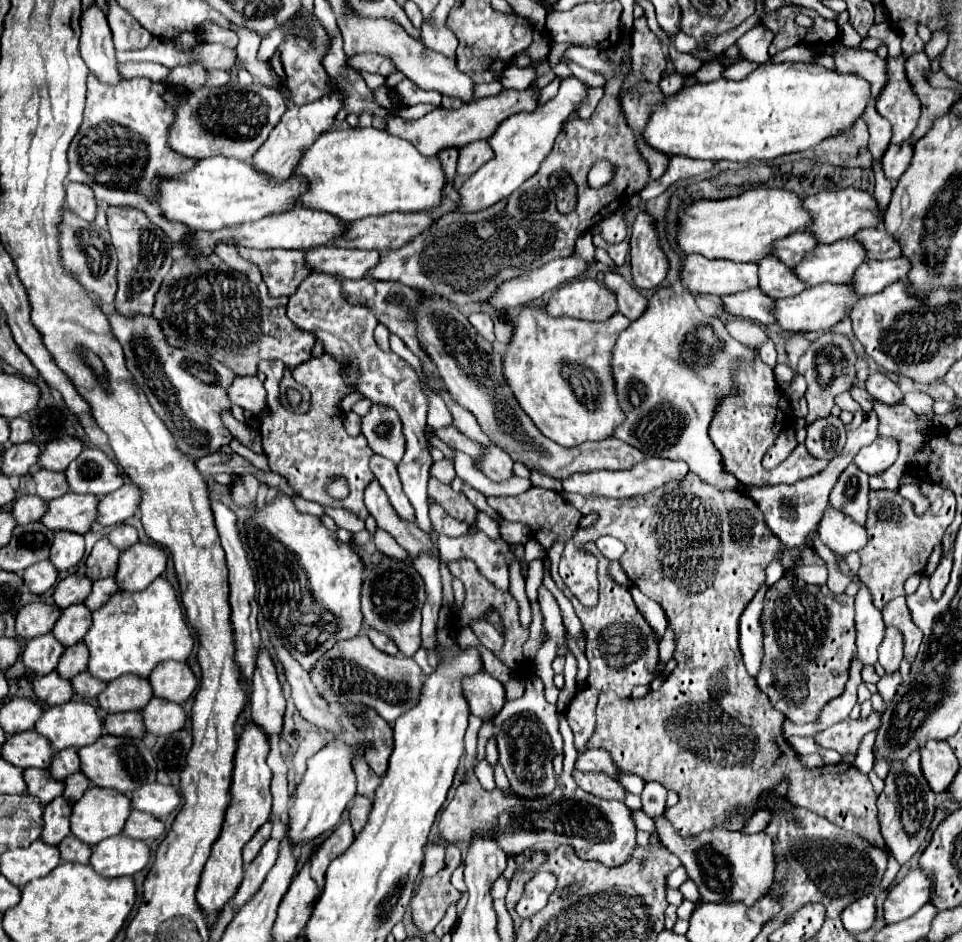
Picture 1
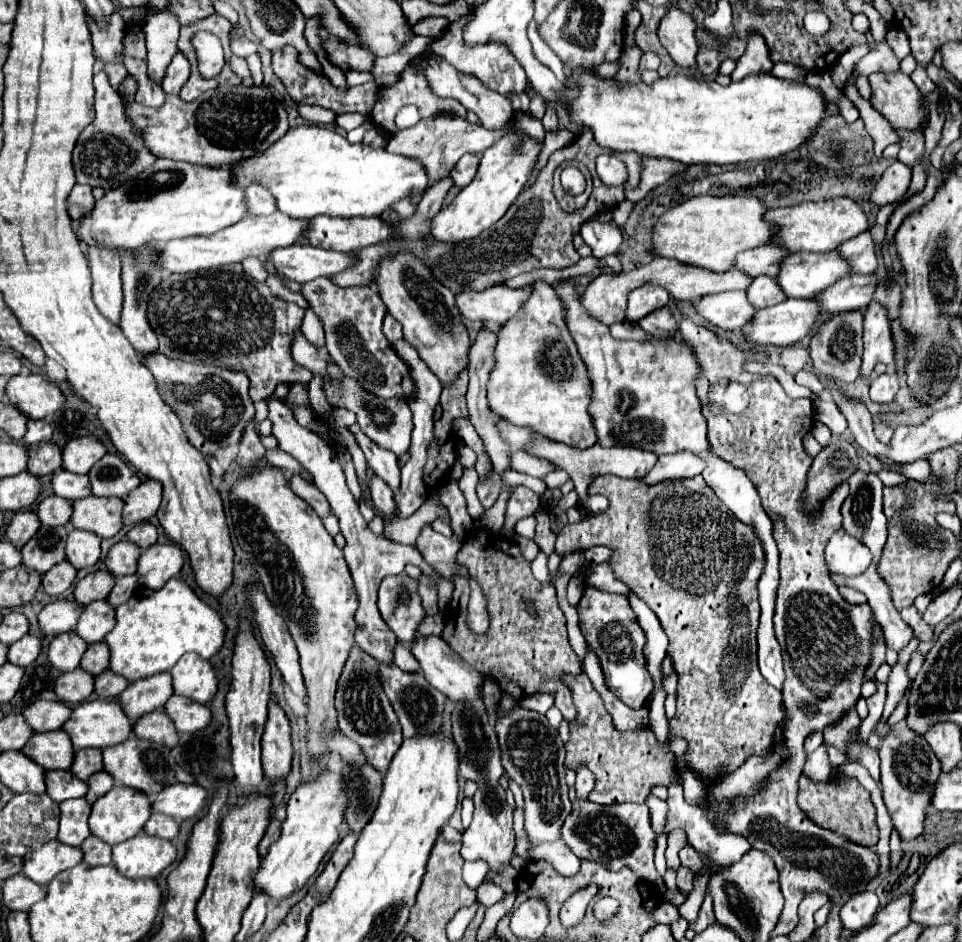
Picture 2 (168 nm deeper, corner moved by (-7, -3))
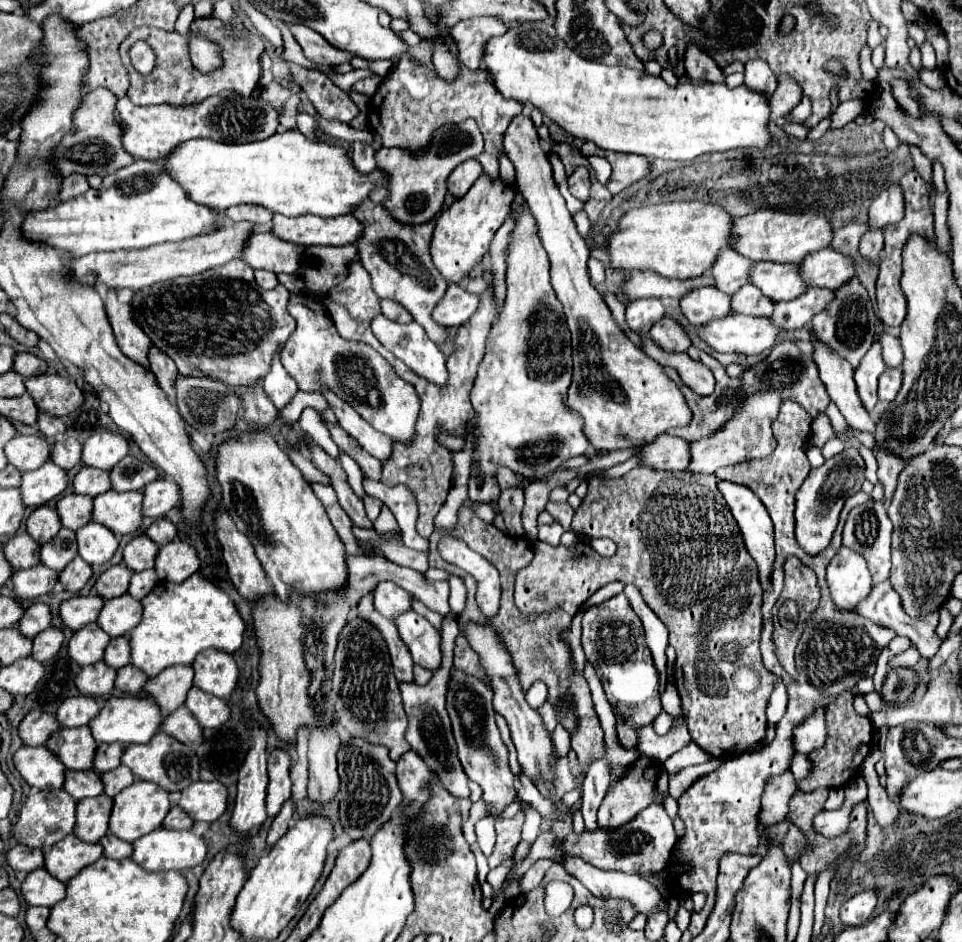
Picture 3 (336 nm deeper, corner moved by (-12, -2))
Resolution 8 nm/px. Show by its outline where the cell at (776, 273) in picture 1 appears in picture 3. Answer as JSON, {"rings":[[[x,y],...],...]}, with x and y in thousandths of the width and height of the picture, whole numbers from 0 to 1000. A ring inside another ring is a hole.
{"rings":[[[773,301],[765,312],[759,314],[759,325],[761,331],[765,333],[775,333],[775,335],[786,335],[786,338],[800,338],[802,335],[802,321],[786,308],[786,304]]]}

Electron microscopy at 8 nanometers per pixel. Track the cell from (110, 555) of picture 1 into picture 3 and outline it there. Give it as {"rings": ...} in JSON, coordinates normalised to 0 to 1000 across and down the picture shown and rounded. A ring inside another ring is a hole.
{"rings":[[[148,567],[148,569],[141,569],[139,573],[135,573],[131,577],[129,599],[133,603],[137,603],[139,607],[148,607],[148,605],[160,603],[162,588],[164,588],[164,577],[158,575],[152,567]]]}

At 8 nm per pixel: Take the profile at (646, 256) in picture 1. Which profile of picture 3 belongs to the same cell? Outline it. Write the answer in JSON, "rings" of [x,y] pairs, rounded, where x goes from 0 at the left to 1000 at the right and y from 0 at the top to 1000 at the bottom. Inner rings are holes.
{"rings":[[[665,316],[651,325],[651,344],[657,352],[663,355],[674,355],[688,335],[690,325],[684,316]]]}

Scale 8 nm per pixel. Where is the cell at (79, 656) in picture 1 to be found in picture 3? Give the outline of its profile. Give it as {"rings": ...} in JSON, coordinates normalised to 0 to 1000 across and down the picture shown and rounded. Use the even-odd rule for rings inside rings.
{"rings":[[[133,675],[119,677],[112,684],[112,690],[108,694],[108,701],[112,703],[112,707],[123,705],[123,709],[129,709],[131,705],[135,705],[135,682],[133,682]]]}

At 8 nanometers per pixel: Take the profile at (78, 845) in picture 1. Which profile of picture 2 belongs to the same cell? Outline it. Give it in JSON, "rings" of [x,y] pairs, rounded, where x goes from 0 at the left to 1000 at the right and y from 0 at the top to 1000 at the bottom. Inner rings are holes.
{"rings":[[[90,889],[84,895],[84,903],[86,903],[86,914],[95,920],[115,916],[115,899],[101,889]]]}

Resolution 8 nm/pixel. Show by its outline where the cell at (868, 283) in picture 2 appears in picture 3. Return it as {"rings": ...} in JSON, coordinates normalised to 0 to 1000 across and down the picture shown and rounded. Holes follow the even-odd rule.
{"rings":[[[842,306],[819,321],[805,321],[805,333],[800,335],[802,344],[811,350],[830,350],[842,342],[865,318],[865,308]]]}

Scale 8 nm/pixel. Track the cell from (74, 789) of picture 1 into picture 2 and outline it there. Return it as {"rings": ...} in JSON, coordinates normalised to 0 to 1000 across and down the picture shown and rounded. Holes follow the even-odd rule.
{"rings":[[[103,818],[90,827],[90,833],[93,833],[93,840],[90,840],[88,848],[90,848],[90,852],[97,852],[99,848],[109,844],[117,835],[117,827],[109,818]]]}

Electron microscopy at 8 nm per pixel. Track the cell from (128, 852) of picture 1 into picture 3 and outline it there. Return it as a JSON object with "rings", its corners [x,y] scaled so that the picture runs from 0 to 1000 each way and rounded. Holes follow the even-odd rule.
{"rings":[[[164,879],[141,892],[137,913],[154,926],[164,924],[191,924],[212,915],[214,894],[210,887],[183,881]]]}

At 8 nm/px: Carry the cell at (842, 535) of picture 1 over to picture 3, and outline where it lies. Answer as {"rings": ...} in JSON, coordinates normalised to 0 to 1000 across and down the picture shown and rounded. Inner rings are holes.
{"rings":[[[877,580],[865,592],[859,616],[869,645],[877,650],[888,650],[906,626],[906,614],[898,601],[898,592]]]}

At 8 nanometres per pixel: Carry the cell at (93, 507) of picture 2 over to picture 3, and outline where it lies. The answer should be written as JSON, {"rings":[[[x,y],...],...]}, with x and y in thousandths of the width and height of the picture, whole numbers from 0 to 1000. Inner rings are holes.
{"rings":[[[112,520],[98,529],[96,552],[112,558],[121,569],[141,565],[148,556],[148,522]]]}

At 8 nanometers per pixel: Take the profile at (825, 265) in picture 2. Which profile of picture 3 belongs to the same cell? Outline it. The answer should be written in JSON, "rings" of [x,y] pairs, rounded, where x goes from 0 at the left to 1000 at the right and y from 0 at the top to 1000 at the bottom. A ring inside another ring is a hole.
{"rings":[[[784,278],[778,293],[778,299],[790,306],[790,310],[805,321],[830,316],[838,308],[827,280]]]}

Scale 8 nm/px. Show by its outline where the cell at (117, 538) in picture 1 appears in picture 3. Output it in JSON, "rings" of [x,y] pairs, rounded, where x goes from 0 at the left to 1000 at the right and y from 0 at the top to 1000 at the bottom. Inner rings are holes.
{"rings":[[[162,550],[162,552],[156,556],[156,561],[152,563],[152,567],[154,567],[164,580],[179,575],[179,573],[183,571],[183,565],[185,565],[183,558],[181,558],[175,550]]]}

